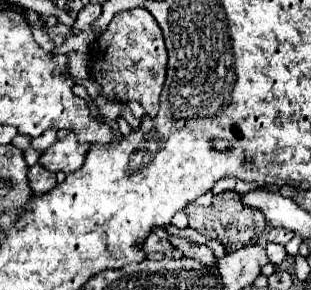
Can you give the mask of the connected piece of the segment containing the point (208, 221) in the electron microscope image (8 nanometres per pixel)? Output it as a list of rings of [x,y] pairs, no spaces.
[[[238,195],[234,207],[228,207],[228,203],[222,207],[220,201],[212,207],[212,211],[198,207],[198,211],[190,217],[188,227],[208,239],[220,241],[226,249],[240,249],[258,241],[260,233],[266,229],[266,219],[254,207],[246,207]]]

